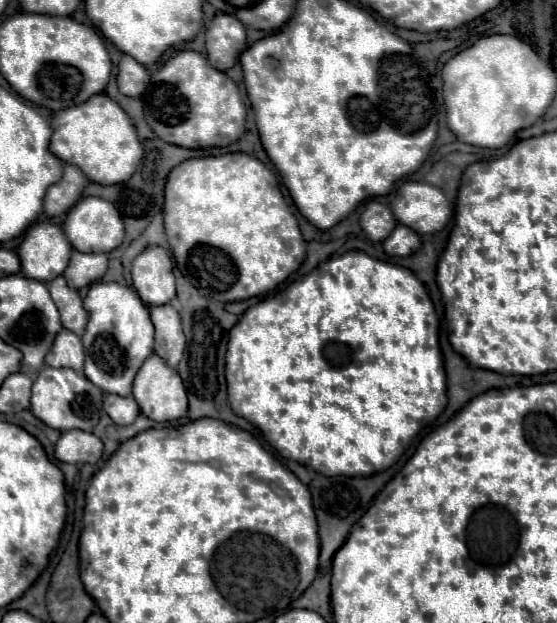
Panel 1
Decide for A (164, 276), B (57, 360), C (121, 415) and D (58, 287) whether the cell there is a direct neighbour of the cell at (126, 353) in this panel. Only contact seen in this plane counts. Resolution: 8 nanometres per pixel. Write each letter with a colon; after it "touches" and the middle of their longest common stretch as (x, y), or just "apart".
A: touches (139, 296)
B: touches (84, 353)
C: touches (118, 394)
D: touches (87, 316)

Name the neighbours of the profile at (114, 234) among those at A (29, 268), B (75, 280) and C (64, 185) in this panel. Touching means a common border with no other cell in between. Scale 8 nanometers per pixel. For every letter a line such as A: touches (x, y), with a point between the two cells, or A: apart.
A: touches (67, 238)
B: touches (90, 252)
C: touches (74, 205)

